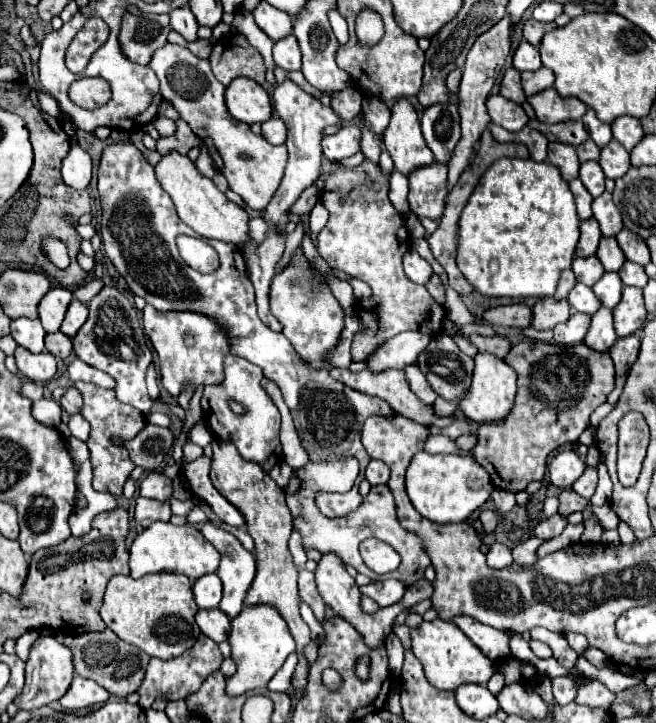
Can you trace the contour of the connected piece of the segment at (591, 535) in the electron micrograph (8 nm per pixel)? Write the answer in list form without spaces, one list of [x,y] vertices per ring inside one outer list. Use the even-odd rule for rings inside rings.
[[[584,512],[584,534],[582,534],[582,542],[600,542],[604,528],[600,526],[598,518],[592,512]]]

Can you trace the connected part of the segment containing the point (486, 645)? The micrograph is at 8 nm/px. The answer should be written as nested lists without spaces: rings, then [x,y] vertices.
[[[458,616],[454,618],[454,624],[492,660],[492,662],[504,662],[510,658],[510,648],[508,648],[508,640],[510,634],[484,626],[474,618],[466,618],[466,616]]]

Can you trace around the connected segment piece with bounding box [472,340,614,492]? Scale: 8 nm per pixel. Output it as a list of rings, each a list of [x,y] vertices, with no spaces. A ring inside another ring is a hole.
[[[526,340],[512,346],[504,362],[512,366],[518,374],[516,406],[510,412],[510,416],[500,424],[480,426],[478,444],[472,452],[474,460],[488,470],[496,488],[518,492],[524,490],[532,480],[542,480],[546,472],[546,458],[552,450],[556,450],[562,444],[578,442],[578,436],[588,426],[590,414],[600,404],[604,404],[608,394],[614,390],[614,364],[608,352],[596,352],[586,344],[548,344],[540,340]]]

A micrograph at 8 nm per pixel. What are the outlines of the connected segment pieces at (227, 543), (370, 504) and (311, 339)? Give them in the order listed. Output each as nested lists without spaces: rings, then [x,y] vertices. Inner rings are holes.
[[[212,524],[202,526],[202,534],[208,542],[214,544],[216,550],[220,550],[222,560],[216,570],[224,584],[224,598],[220,602],[220,610],[228,614],[228,618],[236,618],[244,608],[246,592],[254,580],[256,574],[256,560],[254,556],[226,530],[214,528]]]
[[[356,458],[323,462],[308,461],[303,468],[292,474],[290,484],[286,486],[286,502],[288,502],[288,508],[294,516],[294,526],[302,532],[304,548],[316,548],[322,554],[332,552],[338,558],[342,558],[342,562],[354,566],[360,574],[368,576],[374,582],[394,578],[394,580],[404,582],[406,586],[416,584],[418,580],[424,578],[424,570],[430,566],[430,558],[424,550],[424,542],[420,540],[420,536],[416,536],[414,532],[408,532],[406,528],[400,526],[398,516],[396,516],[394,496],[392,496],[388,486],[374,486],[370,490],[370,494],[364,498],[364,502],[360,504],[360,508],[350,512],[348,516],[342,516],[342,518],[326,518],[316,508],[316,494],[318,492],[348,492],[354,486],[356,476],[358,476],[358,460]],[[368,536],[374,536],[374,538],[380,538],[380,540],[392,544],[394,550],[402,556],[402,566],[394,574],[378,576],[364,564],[362,556],[358,554],[358,544],[362,540],[366,540]]]
[[[302,248],[296,250],[290,264],[274,274],[270,284],[270,310],[282,322],[284,336],[292,342],[296,352],[310,362],[312,368],[330,368],[326,364],[326,354],[336,346],[340,332],[344,328],[344,312],[338,300],[332,296],[330,288],[320,288],[316,296],[312,296],[312,280],[308,280],[308,272],[304,272],[306,256]]]

